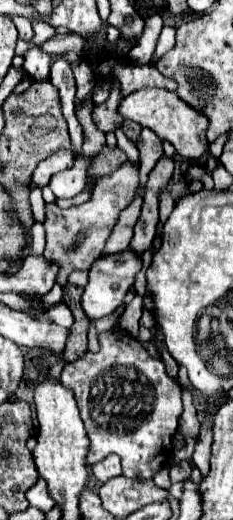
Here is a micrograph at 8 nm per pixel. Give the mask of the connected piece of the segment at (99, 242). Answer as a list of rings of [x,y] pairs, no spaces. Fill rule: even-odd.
[[[126,161],[118,171],[114,171],[110,177],[100,177],[96,181],[94,193],[88,203],[82,203],[78,207],[60,209],[56,203],[46,203],[46,249],[44,257],[50,263],[58,265],[58,285],[68,283],[68,275],[72,271],[88,271],[90,265],[102,255],[106,241],[118,221],[120,211],[134,199],[134,193],[140,183],[140,165]]]

